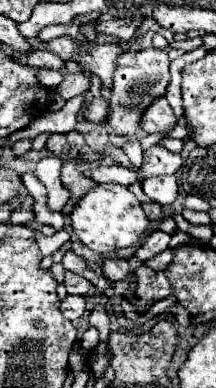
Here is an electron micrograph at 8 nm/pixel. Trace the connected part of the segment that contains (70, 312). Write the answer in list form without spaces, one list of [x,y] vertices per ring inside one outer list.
[[[67,294],[61,300],[61,312],[67,320],[75,322],[77,318],[81,318],[85,314],[85,296],[77,296],[77,294]]]

